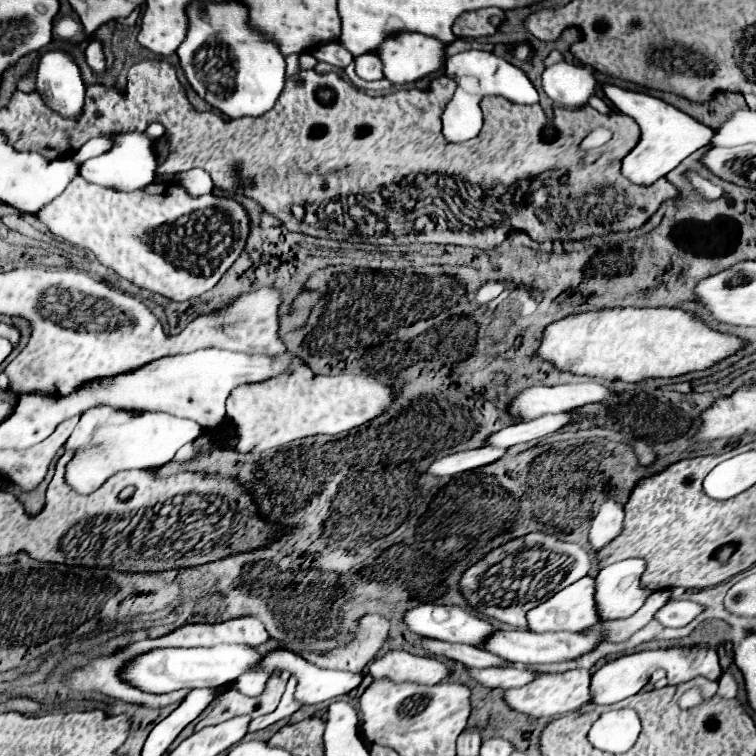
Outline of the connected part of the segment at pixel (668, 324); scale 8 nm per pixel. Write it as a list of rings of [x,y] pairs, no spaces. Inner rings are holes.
[[[628,306],[628,308],[608,308],[608,310],[590,310],[590,312],[580,312],[580,314],[568,314],[568,318],[560,318],[560,320],[548,324],[544,328],[544,332],[542,332],[536,356],[540,360],[550,362],[552,366],[556,366],[562,372],[572,372],[576,376],[592,376],[592,378],[606,378],[606,380],[638,382],[638,380],[644,380],[644,378],[674,378],[674,376],[680,376],[680,374],[686,374],[686,372],[692,372],[692,370],[704,370],[704,368],[712,366],[712,364],[716,364],[718,360],[730,356],[740,346],[742,346],[742,340],[738,340],[736,336],[726,336],[722,332],[716,332],[716,330],[704,326],[702,320],[698,320],[690,312],[684,312],[684,310],[678,310],[678,308],[630,308]]]

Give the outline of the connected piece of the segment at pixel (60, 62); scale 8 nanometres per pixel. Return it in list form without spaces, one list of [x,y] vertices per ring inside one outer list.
[[[50,50],[40,58],[36,86],[46,104],[64,118],[76,118],[80,114],[86,86],[76,58],[66,50]]]

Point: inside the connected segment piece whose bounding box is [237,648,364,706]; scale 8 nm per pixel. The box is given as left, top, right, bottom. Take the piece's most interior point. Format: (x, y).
(315, 684)

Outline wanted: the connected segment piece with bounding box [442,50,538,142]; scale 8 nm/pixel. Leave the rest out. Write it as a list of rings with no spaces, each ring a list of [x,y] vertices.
[[[469,50],[454,54],[452,58],[446,60],[444,72],[450,78],[454,78],[458,84],[454,98],[448,102],[448,106],[442,114],[442,134],[444,138],[448,138],[448,142],[466,142],[466,140],[472,140],[480,134],[483,115],[478,108],[478,102],[488,94],[504,96],[516,104],[538,104],[538,92],[532,86],[532,82],[528,80],[528,76],[520,68],[506,62],[504,58],[494,56],[492,52]]]

